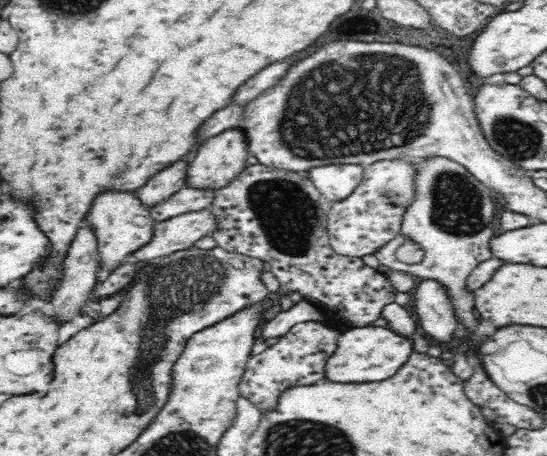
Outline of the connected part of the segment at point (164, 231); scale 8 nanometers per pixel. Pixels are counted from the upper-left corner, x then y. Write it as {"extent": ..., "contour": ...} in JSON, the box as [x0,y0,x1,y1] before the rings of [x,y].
{"extent":[130,209,218,262],"contour":[[[209,209],[192,211],[162,222],[156,221],[150,241],[133,251],[130,260],[145,262],[186,250],[198,239],[218,230],[215,221]]]}

